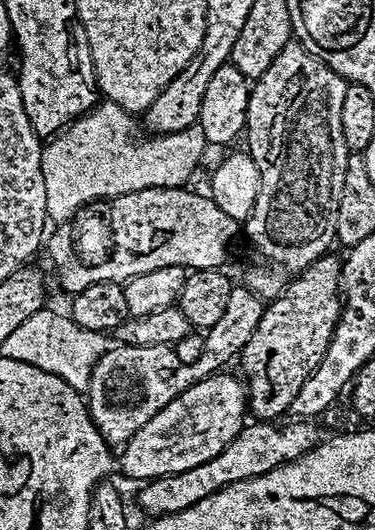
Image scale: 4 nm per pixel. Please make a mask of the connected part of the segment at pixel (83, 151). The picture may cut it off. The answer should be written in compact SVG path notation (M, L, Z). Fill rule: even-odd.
M102 102L43 147L46 214L51 221L69 222L83 204L103 198L115 198L150 187L181 188L187 183L185 180L202 160L202 150L208 146L202 129L195 126L146 138L150 140L134 140L130 120L131 113L115 104Z

